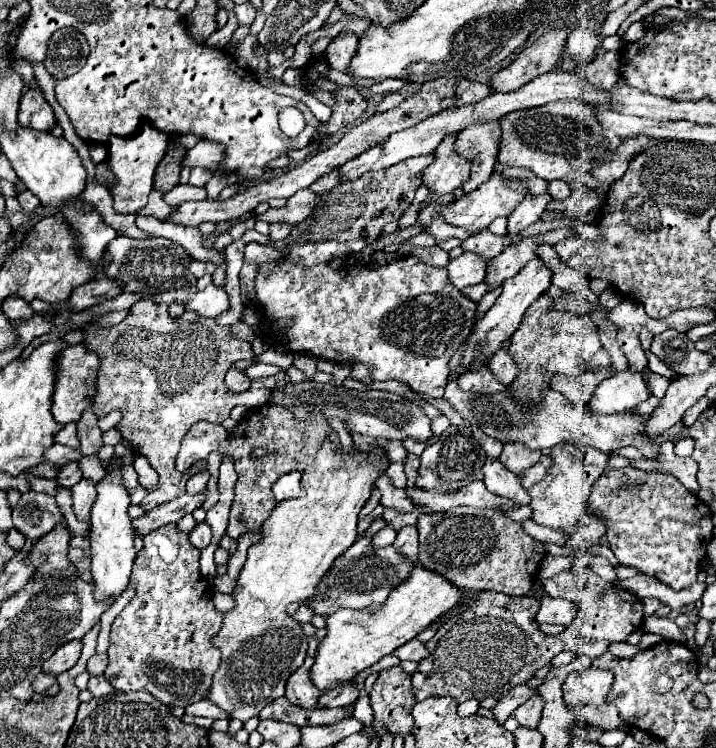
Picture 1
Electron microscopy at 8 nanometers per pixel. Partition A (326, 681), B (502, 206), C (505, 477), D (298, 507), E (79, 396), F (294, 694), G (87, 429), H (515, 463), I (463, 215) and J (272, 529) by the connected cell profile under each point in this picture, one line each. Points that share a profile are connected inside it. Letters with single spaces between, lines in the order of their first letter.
A
B I
C
D J
E
F
G
H

